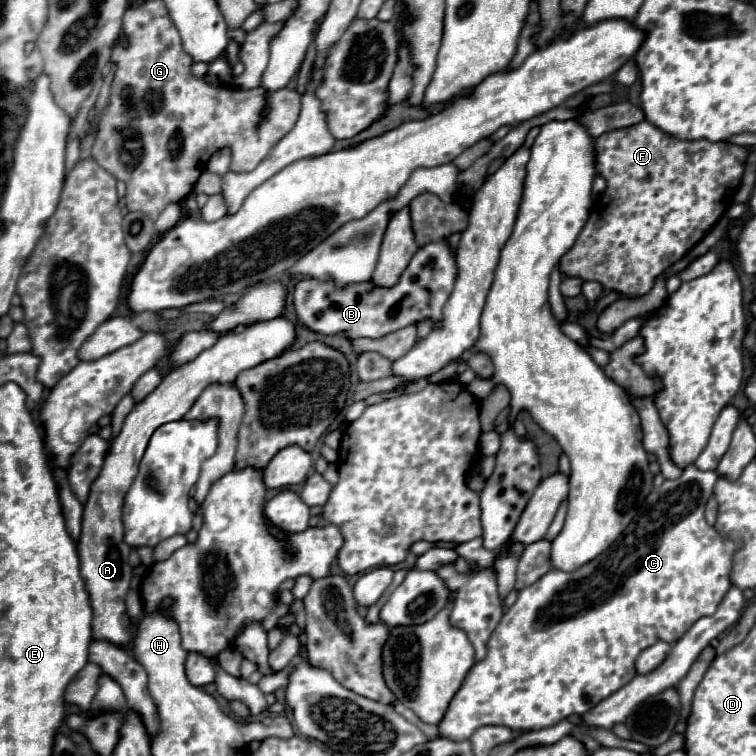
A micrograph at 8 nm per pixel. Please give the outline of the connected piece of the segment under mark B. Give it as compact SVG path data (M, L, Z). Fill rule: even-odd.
M438 240L420 246L398 282L390 288L376 286L372 280L338 288L332 280L304 278L294 284L292 302L298 322L316 334L336 334L348 340L384 338L410 324L420 324L422 320L432 320L434 328L440 328L442 308L452 294L456 278L456 254L452 252L448 240Z

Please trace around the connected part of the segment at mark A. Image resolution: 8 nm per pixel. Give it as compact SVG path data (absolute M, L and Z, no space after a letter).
M274 318L268 322L254 324L246 328L242 334L222 336L214 346L200 352L194 360L172 368L162 382L124 418L122 430L118 436L110 440L108 454L104 458L102 470L98 478L90 486L88 500L84 504L82 514L82 534L78 538L78 554L80 554L80 574L86 580L86 590L90 594L94 620L92 620L92 640L106 640L114 646L128 646L134 638L134 626L126 614L126 594L132 578L132 566L128 562L130 546L124 542L122 528L122 502L124 494L132 486L136 476L136 468L144 448L148 444L148 436L168 420L180 420L202 394L208 384L214 382L232 382L242 370L248 370L264 360L270 360L290 348L294 340L294 326L284 318Z

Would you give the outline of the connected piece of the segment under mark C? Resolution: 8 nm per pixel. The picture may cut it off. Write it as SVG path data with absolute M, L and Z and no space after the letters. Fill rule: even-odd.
M688 464L682 472L680 478L676 480L664 480L664 484L658 490L652 490L644 504L640 506L640 512L634 516L634 520L626 526L626 530L618 536L618 540L606 550L602 552L596 560L584 564L582 568L574 570L574 572L560 572L560 570L550 570L548 574L544 574L538 582L534 582L532 586L520 590L518 600L514 602L512 608L508 608L500 620L500 624L496 626L496 630L492 632L490 640L488 640L488 654L484 660L476 662L472 666L472 670L468 672L462 688L456 692L456 696L452 698L442 722L440 722L440 736L448 736L450 740L466 740L474 734L476 728L486 726L486 724L500 724L500 726L508 726L512 730L540 730L540 728L548 728L558 724L560 720L572 716L572 714L584 714L590 708L594 708L600 700L608 698L610 694L614 694L616 690L620 690L622 686L626 686L634 676L634 660L636 656L656 644L658 640L664 642L676 642L700 616L710 616L716 612L720 600L724 598L724 594L730 588L730 580L728 580L728 572L732 566L732 554L736 552L736 548L740 548L740 544L736 544L734 540L724 540L714 526L710 526L704 520L704 506L708 502L708 498L712 496L714 484L718 480L718 474L714 470L698 470L694 464Z

